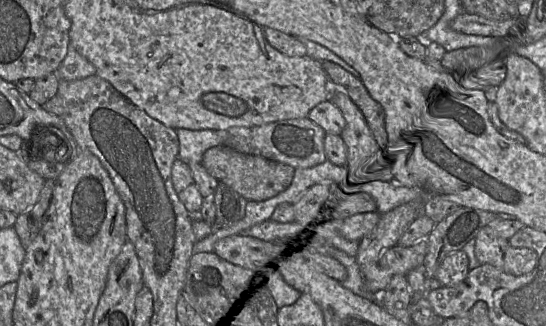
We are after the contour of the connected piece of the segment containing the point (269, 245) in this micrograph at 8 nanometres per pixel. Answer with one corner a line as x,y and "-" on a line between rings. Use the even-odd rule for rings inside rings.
236,234
218,240
214,252
236,265
271,268
273,242
272,240

